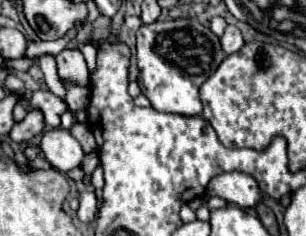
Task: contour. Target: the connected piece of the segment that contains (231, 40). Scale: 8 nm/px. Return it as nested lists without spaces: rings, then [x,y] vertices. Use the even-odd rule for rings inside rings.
[[[227,26],[225,28],[225,34],[221,36],[221,46],[225,50],[225,54],[233,54],[233,52],[239,52],[241,46],[243,46],[243,36],[239,32],[237,26]]]

